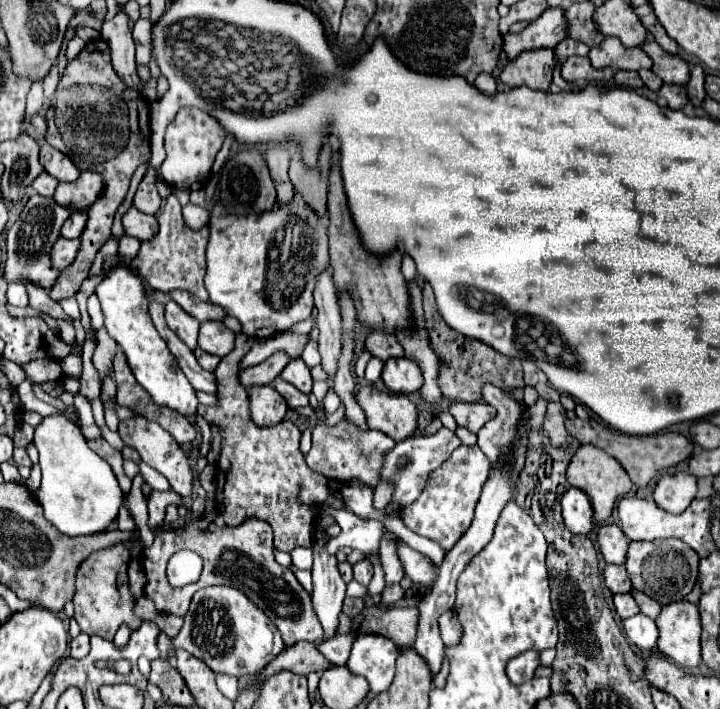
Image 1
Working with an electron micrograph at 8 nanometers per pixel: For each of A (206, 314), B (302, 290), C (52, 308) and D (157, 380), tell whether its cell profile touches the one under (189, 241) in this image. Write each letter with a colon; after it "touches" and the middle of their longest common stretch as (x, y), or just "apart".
A: touches (190, 293)
B: touches (205, 287)
C: apart
D: touches (139, 275)

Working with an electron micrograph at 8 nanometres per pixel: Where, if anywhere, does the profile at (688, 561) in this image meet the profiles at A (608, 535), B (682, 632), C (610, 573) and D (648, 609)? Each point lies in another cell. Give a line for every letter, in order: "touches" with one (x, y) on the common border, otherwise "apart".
A: touches (626, 553)
B: touches (674, 601)
C: touches (628, 575)
D: touches (649, 596)

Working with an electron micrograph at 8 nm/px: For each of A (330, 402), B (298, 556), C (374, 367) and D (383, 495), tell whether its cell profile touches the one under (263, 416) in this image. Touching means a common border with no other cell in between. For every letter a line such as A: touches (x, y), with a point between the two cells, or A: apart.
A: apart
B: apart
C: apart
D: apart

